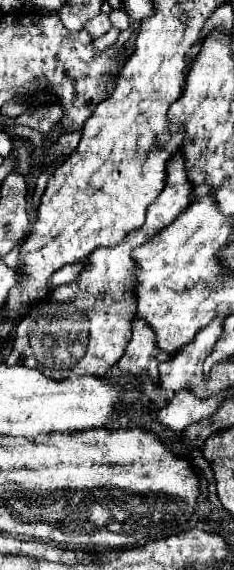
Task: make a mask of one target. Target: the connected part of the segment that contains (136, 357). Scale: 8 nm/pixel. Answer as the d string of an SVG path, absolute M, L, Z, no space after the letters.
M138 317L132 323L132 339L126 347L126 353L118 361L118 369L128 371L132 375L146 369L154 381L154 379L158 379L158 365L162 361L166 361L168 357L172 357L172 355L158 351L152 327L142 317Z

